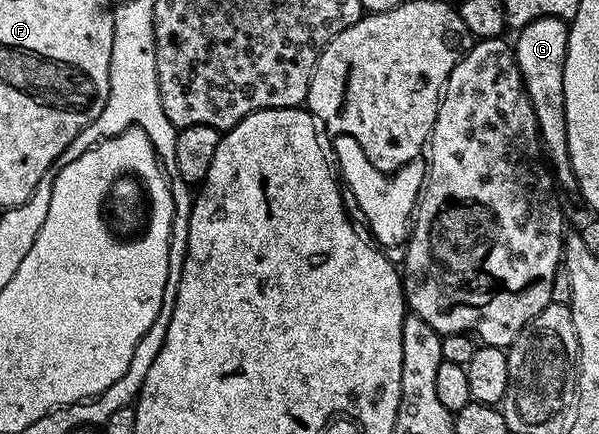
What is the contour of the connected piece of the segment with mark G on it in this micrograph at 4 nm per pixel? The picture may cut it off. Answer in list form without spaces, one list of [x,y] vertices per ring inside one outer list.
[[[535,18],[530,24],[519,27],[520,34],[514,41],[516,63],[524,81],[534,116],[540,129],[540,145],[555,181],[570,192],[576,190],[576,177],[570,164],[570,152],[566,140],[566,96],[564,95],[564,65],[568,51],[569,23],[563,18]]]

